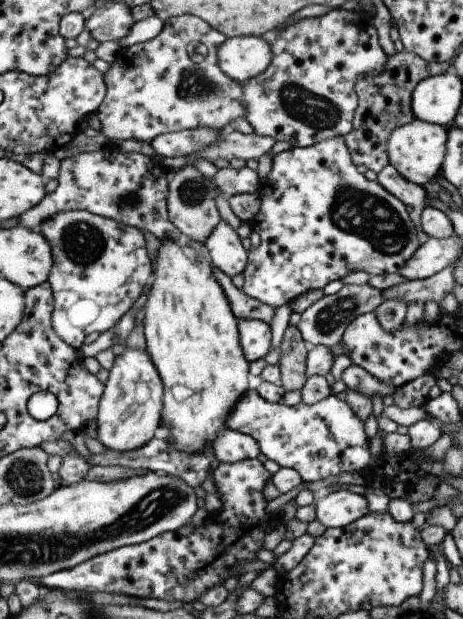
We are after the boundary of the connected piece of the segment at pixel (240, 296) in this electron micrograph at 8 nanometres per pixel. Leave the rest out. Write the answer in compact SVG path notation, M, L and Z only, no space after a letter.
M212 267L213 277L224 291L225 297L230 305L230 310L236 319L254 319L257 321L270 324L274 309L271 306L261 303L259 300L253 299L245 295L241 290L234 288L231 284L231 278L221 273L217 268Z

